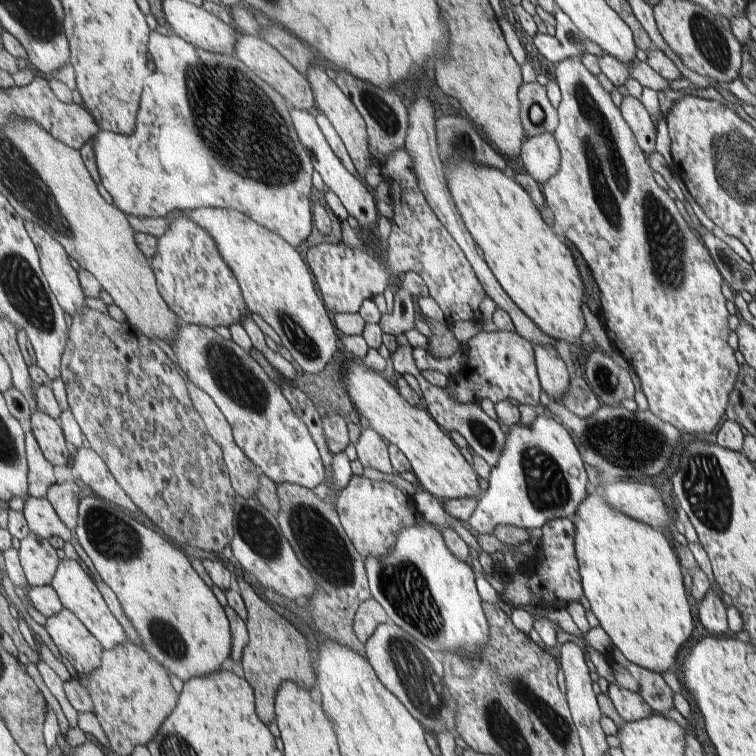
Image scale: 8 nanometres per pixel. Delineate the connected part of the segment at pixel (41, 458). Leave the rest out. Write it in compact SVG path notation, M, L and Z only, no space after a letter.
M32 430L26 433L26 449L30 462L30 494L47 499L49 489L57 484L54 464L47 460Z

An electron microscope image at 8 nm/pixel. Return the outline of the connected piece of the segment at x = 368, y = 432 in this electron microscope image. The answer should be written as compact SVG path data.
M371 426L361 430L359 440L355 444L358 459L363 466L370 466L385 474L395 473L390 457L390 445Z

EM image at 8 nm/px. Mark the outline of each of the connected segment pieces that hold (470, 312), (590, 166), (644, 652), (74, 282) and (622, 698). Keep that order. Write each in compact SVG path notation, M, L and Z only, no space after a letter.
M405 149L398 150L390 155L390 158L380 166L381 174L391 188L391 203L393 212L391 233L388 238L387 252L383 258L379 258L367 247L353 248L344 240L340 243L318 243L308 249L305 260L311 267L312 273L331 315L341 314L341 312L353 312L357 314L363 306L365 300L372 300L377 294L383 294L391 282L391 276L403 276L407 270L418 272L423 280L429 285L430 296L437 302L438 306L445 314L446 322L459 322L459 320L472 320L481 322L481 304L487 298L487 292L483 288L482 280L478 277L477 271L471 264L466 252L458 245L454 235L447 230L441 219L428 203L426 196L419 188L418 178L414 169L414 162L411 155Z
M569 57L555 65L554 75L562 90L562 101L558 108L560 125L555 132L555 138L562 150L562 164L559 172L541 186L541 192L545 203L551 208L555 218L553 229L563 238L570 240L579 250L584 260L589 262L589 268L595 278L600 292L600 300L603 300L603 314L598 318L605 330L615 352L621 359L632 366L640 378L641 390L646 395L649 410L653 411L663 422L669 423L680 433L695 434L697 437L711 437L714 430L721 424L723 413L726 414L729 396L734 390L737 374L737 362L733 358L733 350L727 344L729 328L727 328L727 310L725 310L725 297L721 294L723 280L719 276L718 268L715 268L714 259L709 258L710 252L705 250L704 242L701 242L695 232L687 226L673 200L669 200L667 192L657 184L655 171L651 168L646 152L639 144L638 138L623 116L621 106L617 106L611 98L611 93L603 86L600 78L587 70L587 66L581 62L581 57Z
M607 481L592 487L573 516L576 526L576 555L584 593L594 616L609 633L614 646L631 662L659 673L674 669L679 648L693 630L693 616L683 592L679 562L661 530L655 530L650 524L631 518L605 499L606 486Z
M26 221L33 244L37 246L41 270L49 281L57 300L67 314L79 312L85 305L83 290L78 271L73 268L71 258L65 247L36 222Z
M611 683L608 696L625 722L633 722L649 718L655 714L652 706L642 697L642 694L623 688L619 683Z

